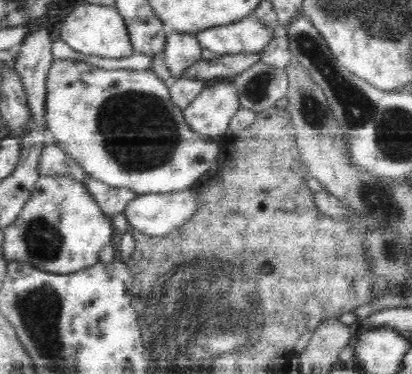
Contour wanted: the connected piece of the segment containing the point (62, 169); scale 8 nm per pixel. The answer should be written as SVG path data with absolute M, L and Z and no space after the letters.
M52 141L44 148L40 158L39 175L61 175L73 177L75 181L85 182L88 178L86 169L83 169L77 161L67 156L61 148Z

